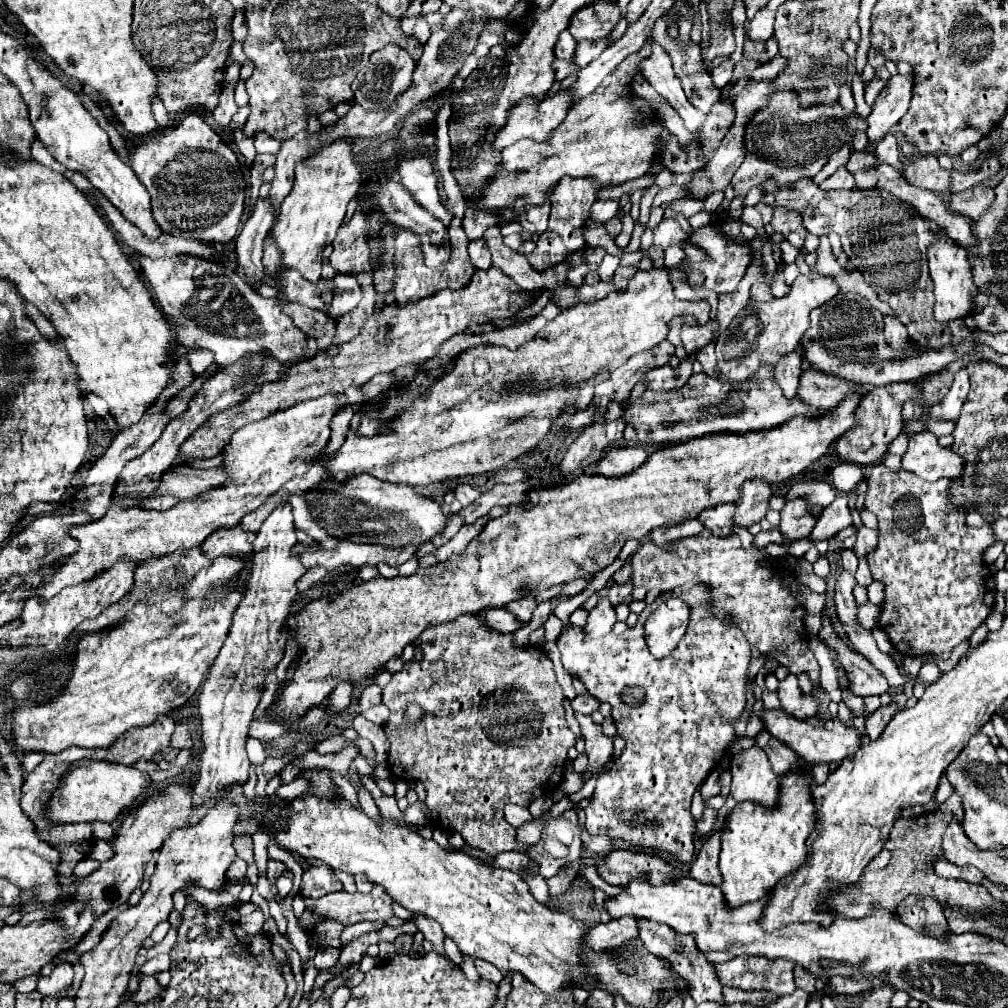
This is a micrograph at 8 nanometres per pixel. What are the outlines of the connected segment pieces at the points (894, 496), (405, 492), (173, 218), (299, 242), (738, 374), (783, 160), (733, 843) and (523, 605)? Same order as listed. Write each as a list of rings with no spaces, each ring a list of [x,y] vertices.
[[[883,463],[879,465],[873,465],[871,469],[871,477],[869,477],[869,491],[867,491],[867,497],[865,497],[865,507],[877,515],[877,521],[879,521],[879,539],[877,539],[877,549],[867,555],[867,563],[869,563],[869,569],[871,569],[871,575],[875,581],[881,581],[885,583],[885,601],[881,603],[881,611],[879,611],[879,619],[877,619],[877,625],[881,631],[885,631],[893,643],[893,649],[899,651],[901,655],[935,655],[939,659],[949,659],[951,655],[951,649],[969,639],[973,629],[977,629],[985,619],[987,615],[991,613],[993,605],[995,605],[995,577],[989,569],[989,565],[983,561],[983,553],[987,547],[991,547],[995,543],[995,535],[991,535],[991,525],[983,525],[983,527],[967,527],[965,525],[965,515],[967,515],[967,509],[963,507],[955,507],[955,503],[949,501],[949,489],[951,489],[951,483],[949,479],[939,479],[937,483],[927,483],[923,479],[919,479],[917,475],[911,475],[909,471],[899,471],[899,473],[893,473],[891,469],[887,469]]]
[[[367,473],[351,477],[345,485],[339,485],[339,501],[331,501],[335,497],[337,485],[333,481],[327,483],[329,491],[307,493],[307,505],[311,517],[335,539],[339,541],[353,541],[353,543],[373,543],[371,539],[387,533],[387,539],[377,539],[379,545],[385,547],[405,547],[405,545],[419,545],[429,543],[435,535],[443,533],[449,523],[449,515],[443,507],[429,497],[417,495],[407,485],[383,483]]]
[[[201,119],[195,125],[175,127],[157,137],[143,139],[131,145],[131,167],[137,179],[151,193],[153,217],[163,231],[175,237],[193,237],[203,243],[227,245],[235,239],[245,209],[245,179],[239,169],[233,149]]]
[[[333,139],[329,147],[295,165],[295,187],[281,205],[281,213],[273,225],[273,241],[283,251],[283,266],[303,273],[305,279],[321,279],[323,249],[333,243],[337,229],[343,223],[347,203],[363,185],[359,165],[353,159],[353,149],[347,139]]]
[[[811,271],[807,275],[799,275],[785,297],[773,299],[769,303],[749,303],[747,307],[743,307],[715,343],[719,379],[725,379],[735,387],[737,383],[743,383],[751,375],[755,375],[759,365],[777,365],[783,355],[797,349],[799,339],[809,327],[809,311],[821,307],[823,303],[827,303],[827,299],[833,299],[837,293],[839,285],[835,283],[833,275],[821,275]]]
[[[783,87],[771,97],[767,109],[761,109],[745,131],[745,147],[757,153],[763,161],[775,163],[779,167],[803,167],[819,157],[833,155],[843,145],[849,145],[857,131],[865,131],[867,121],[857,115],[857,111],[847,113],[841,105],[833,107],[809,107],[802,109],[795,90]]]
[[[789,773],[779,777],[781,795],[775,809],[767,809],[755,803],[737,803],[731,811],[727,825],[721,833],[721,859],[719,869],[723,873],[721,891],[729,909],[759,901],[773,893],[775,883],[799,869],[807,859],[807,837],[815,825],[813,805],[813,775]]]
[[[523,595],[523,599],[515,599],[515,601],[507,603],[507,609],[509,609],[513,615],[517,615],[523,623],[529,623],[529,621],[531,621],[535,607],[537,607],[535,595]]]

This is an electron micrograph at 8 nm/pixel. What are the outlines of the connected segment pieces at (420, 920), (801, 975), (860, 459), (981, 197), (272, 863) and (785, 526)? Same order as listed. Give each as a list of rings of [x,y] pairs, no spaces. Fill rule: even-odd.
[[[417,915],[415,925],[417,925],[419,931],[425,935],[425,939],[429,939],[429,941],[433,943],[433,949],[439,951],[439,955],[447,957],[447,953],[445,953],[445,949],[443,949],[443,939],[445,939],[445,935],[443,935],[443,929],[439,927],[439,923],[435,923],[433,919],[427,919],[425,915]]]
[[[797,967],[795,969],[795,983],[797,983],[797,987],[799,989],[803,989],[803,991],[807,991],[807,993],[815,993],[817,991],[817,987],[815,987],[815,977],[811,975],[811,973],[807,973],[803,967]]]
[[[891,383],[885,387],[869,387],[863,395],[859,407],[855,409],[855,415],[859,417],[859,423],[855,423],[853,429],[849,429],[836,443],[837,454],[843,461],[852,461],[857,465],[873,465],[881,461],[887,453],[889,443],[899,435],[901,431],[901,409],[907,401],[919,399],[919,385],[917,383]]]
[[[971,187],[967,191],[959,191],[959,193],[951,193],[951,197],[947,197],[947,205],[951,207],[951,211],[977,219],[979,215],[985,213],[987,207],[991,207],[993,203],[993,189],[991,187]]]
[[[269,859],[269,865],[267,865],[267,879],[271,885],[275,885],[275,881],[285,873],[289,871],[287,865],[283,861],[275,861],[275,859]]]
[[[793,499],[787,501],[785,509],[781,511],[779,531],[785,533],[791,541],[795,541],[801,537],[809,537],[815,523],[817,519],[815,515],[811,515],[811,511],[807,511],[807,503],[803,503],[803,499]]]

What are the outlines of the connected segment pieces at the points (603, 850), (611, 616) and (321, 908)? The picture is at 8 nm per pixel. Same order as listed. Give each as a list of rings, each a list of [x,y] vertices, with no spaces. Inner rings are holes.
[[[579,823],[579,829],[581,829],[581,841],[583,841],[583,847],[595,855],[601,855],[601,857],[607,857],[607,853],[611,853],[611,845],[613,841],[609,841],[607,837],[593,837],[585,831],[585,825]]]
[[[601,597],[601,601],[589,611],[587,617],[587,625],[585,625],[585,635],[589,637],[603,637],[607,633],[611,633],[613,625],[617,623],[615,617],[615,607],[611,605],[611,601],[607,597]]]
[[[375,885],[367,895],[363,893],[329,893],[317,901],[305,899],[307,907],[313,907],[325,919],[341,921],[343,925],[353,925],[359,921],[375,921],[375,919],[391,919],[393,917],[393,901],[387,897],[383,887]]]

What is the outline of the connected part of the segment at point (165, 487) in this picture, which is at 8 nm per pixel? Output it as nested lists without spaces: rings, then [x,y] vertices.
[[[181,465],[177,469],[167,471],[161,477],[159,489],[155,491],[155,497],[163,495],[175,495],[179,499],[193,499],[195,495],[209,491],[211,487],[219,487],[219,483],[227,483],[227,475],[217,469],[193,469],[187,465]]]

